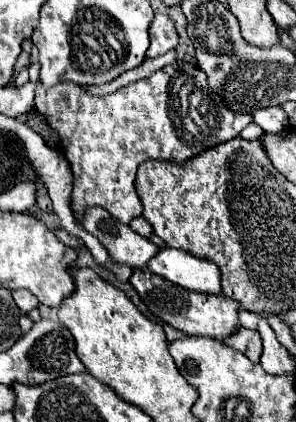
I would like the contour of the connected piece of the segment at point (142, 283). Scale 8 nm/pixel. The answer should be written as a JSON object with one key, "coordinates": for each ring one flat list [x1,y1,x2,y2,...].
{"coordinates":[[134,269,130,275,130,285,136,289,144,305,150,309,152,315,162,319,164,323,172,325,174,329,186,333,186,335,202,335,212,339,222,339,236,331,238,327,238,311,240,303,234,299,228,299,224,295,204,295,204,293,192,293,186,289,180,289,178,285,172,285,170,281,164,281,164,277,156,277,148,269]]}

